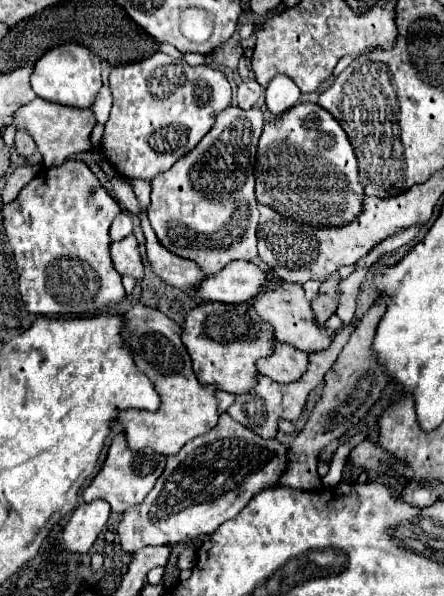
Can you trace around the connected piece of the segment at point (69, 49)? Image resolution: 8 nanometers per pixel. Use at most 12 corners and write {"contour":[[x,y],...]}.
{"contour":[[81,44],[55,46],[35,62],[43,100],[89,108],[101,60]]}

